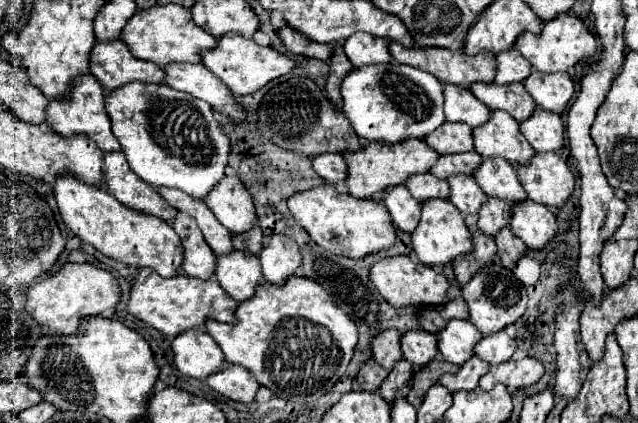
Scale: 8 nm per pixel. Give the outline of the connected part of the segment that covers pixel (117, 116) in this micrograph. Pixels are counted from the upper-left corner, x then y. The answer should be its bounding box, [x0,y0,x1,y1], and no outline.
[104,82,230,198]

